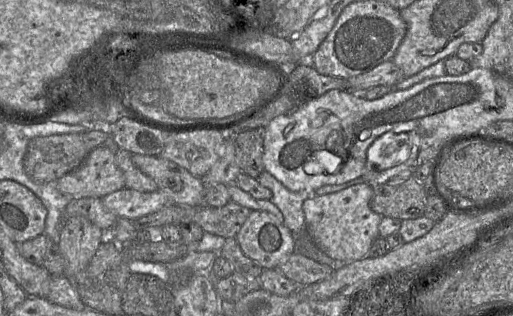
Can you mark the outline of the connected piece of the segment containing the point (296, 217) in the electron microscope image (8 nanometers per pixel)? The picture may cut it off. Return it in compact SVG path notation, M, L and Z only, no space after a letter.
M265 170L258 176L257 181L272 192L270 201L281 211L285 226L293 234L306 231L302 205L306 199L317 196L315 191L290 191Z

